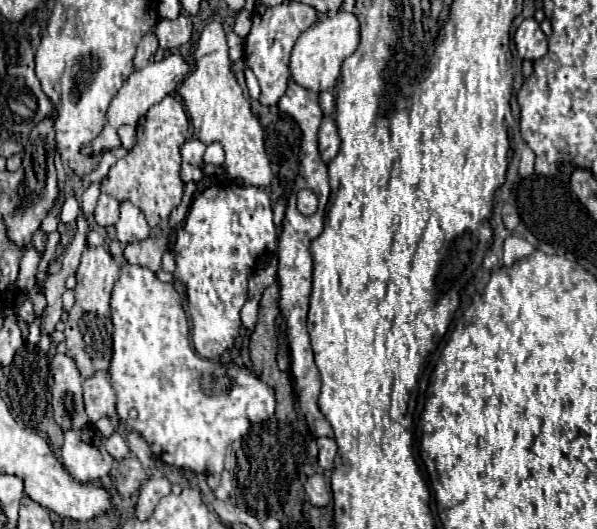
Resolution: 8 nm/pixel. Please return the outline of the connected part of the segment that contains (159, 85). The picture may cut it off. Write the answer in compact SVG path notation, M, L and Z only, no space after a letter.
M170 54L168 58L164 58L160 62L150 62L148 66L144 66L140 70L134 70L126 78L126 82L118 90L118 94L112 98L108 114L106 114L106 124L104 124L102 132L92 142L88 142L82 148L82 154L86 154L86 156L98 156L104 150L114 150L116 146L120 146L120 136L118 136L120 126L124 126L124 124L136 126L138 120L148 112L148 108L154 106L154 104L158 104L166 94L172 94L188 72L190 72L190 66L184 60L184 56L180 56L180 54Z

